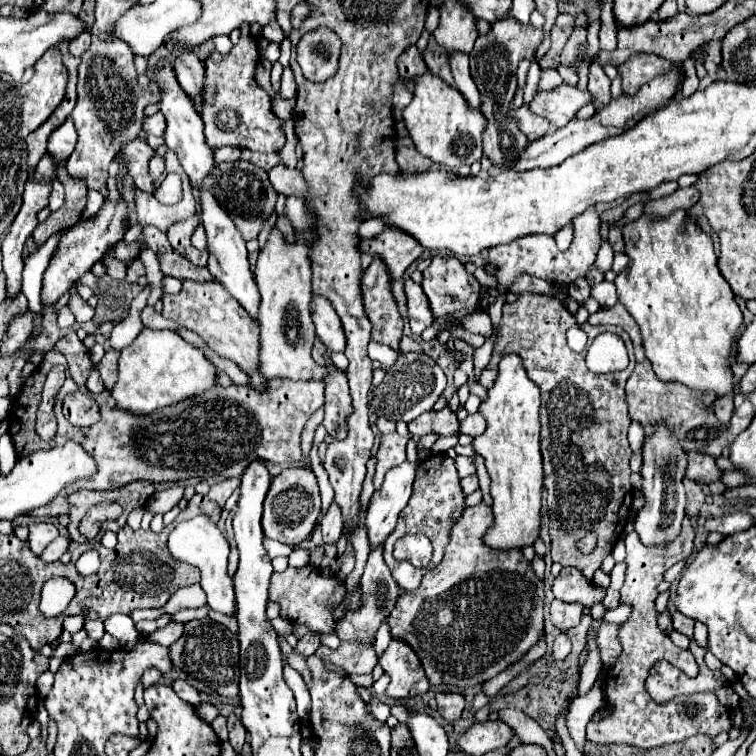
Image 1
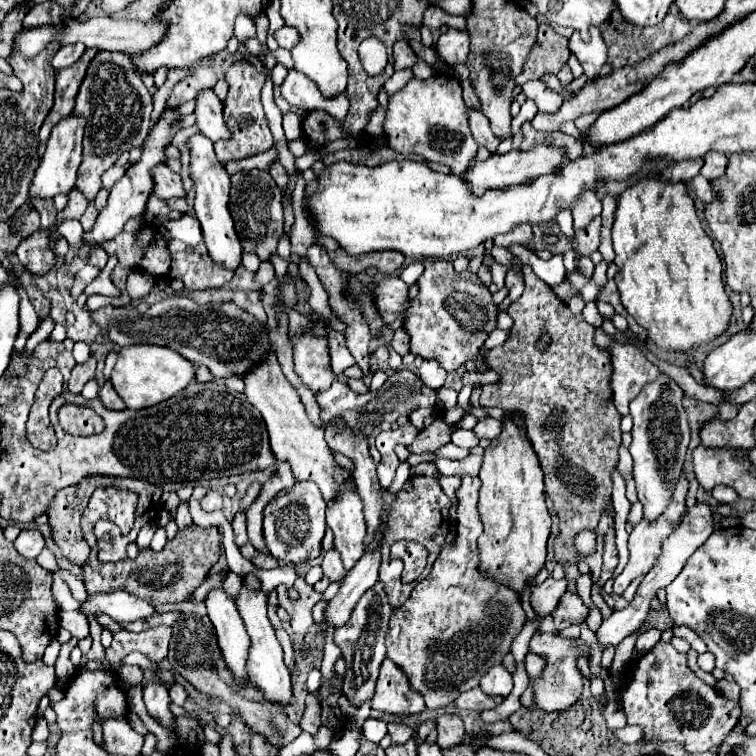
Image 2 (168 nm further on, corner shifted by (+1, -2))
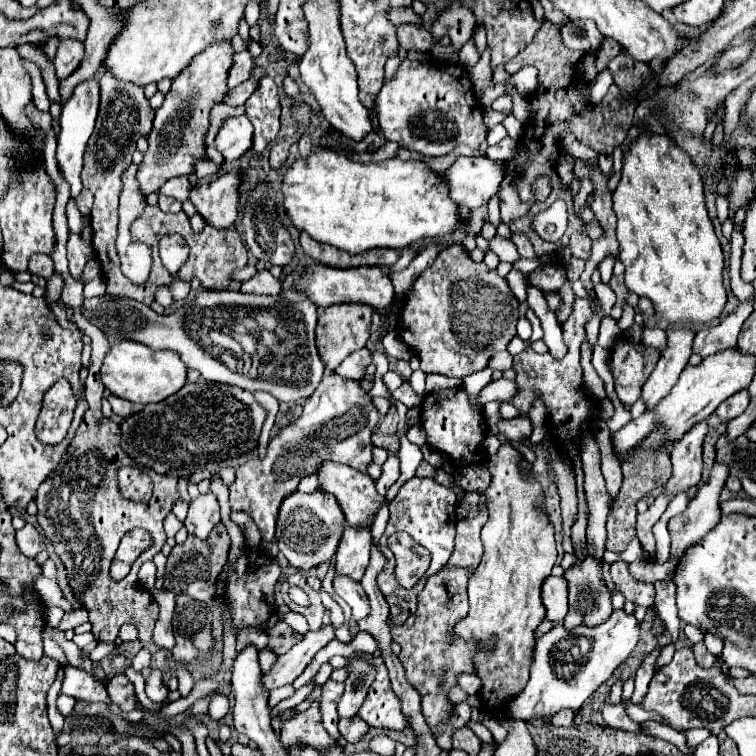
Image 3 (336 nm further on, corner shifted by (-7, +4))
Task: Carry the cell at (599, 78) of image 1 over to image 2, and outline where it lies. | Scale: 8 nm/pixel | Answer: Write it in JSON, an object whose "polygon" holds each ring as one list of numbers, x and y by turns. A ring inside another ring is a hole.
{"polygon":[[592,27,588,39,582,39,580,33,574,31,574,35,570,37,570,51,578,57,580,65,584,67,584,75,588,77,588,81,594,81,602,65,606,63,606,45,600,37,598,27]]}

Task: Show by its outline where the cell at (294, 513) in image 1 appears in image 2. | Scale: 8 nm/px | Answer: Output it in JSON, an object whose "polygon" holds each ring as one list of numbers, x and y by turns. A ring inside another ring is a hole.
{"polygon":[[296,481,294,487,280,491,264,509,264,541,270,553,284,563,304,563,320,555,320,541,326,531,326,501,312,481]]}

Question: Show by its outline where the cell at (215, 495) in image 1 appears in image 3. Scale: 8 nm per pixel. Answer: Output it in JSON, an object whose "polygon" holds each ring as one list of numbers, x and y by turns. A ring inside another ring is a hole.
{"polygon":[[212,493,200,495,190,503,188,515,184,519,186,531,190,535,196,535,198,539,206,539,218,523,220,523,220,507]]}

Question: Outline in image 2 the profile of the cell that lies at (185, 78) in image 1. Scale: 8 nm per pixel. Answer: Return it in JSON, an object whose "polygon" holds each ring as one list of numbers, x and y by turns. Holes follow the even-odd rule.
{"polygon":[[202,89,196,95,196,125,198,129,212,141,228,139,228,129,222,117,222,101,214,93,214,89]]}

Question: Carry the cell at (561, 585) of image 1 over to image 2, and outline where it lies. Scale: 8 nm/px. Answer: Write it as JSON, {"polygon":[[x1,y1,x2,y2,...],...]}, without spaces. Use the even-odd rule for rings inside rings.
{"polygon":[[548,577,542,585,534,585,532,587,530,601,532,601,532,607,534,607,536,615,538,615,538,621,542,619,542,615,552,613,552,609,556,607,556,603,560,601,560,597,566,591,568,591,568,581,566,579,556,581,552,577]]}

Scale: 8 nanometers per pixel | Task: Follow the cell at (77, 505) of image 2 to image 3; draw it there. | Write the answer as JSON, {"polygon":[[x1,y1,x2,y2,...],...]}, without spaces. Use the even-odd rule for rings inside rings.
{"polygon":[[31,101,26,105,26,114,29,119,46,133,44,145,44,164,46,172,56,187,56,207,54,207,54,231,56,231,56,249,52,253,52,261,56,271,64,273,66,277,66,287,64,287,64,303,72,305,74,317,76,317,76,327,90,335,92,339,92,359,88,367,88,377,86,377,86,401,88,401,88,411,84,413,82,421,70,441,60,465,54,469,50,477,38,487,36,491,36,507,38,507,38,523,44,531,44,535,52,541,54,551,62,559,68,575,68,585,74,591,74,597,88,609,88,617,92,623,92,633,96,641,114,641,120,627,124,623,132,623,136,627,148,627,148,637,152,637,152,629,158,617,158,605,154,597,150,595,148,589,144,589,138,581,138,569,144,561,150,561,160,547,166,543,164,527,162,521,164,517,172,511,174,503,180,499,178,493,178,481,174,475,158,475,150,469,148,475,154,481,154,495,150,503,132,503,126,501,120,491,116,489,116,473,118,467,122,465,136,465,136,461,120,447,122,433,120,427,108,419,102,417,102,395,105,387,100,385,100,365,104,361,104,353,110,347,108,339,100,329,92,327,88,319,78,315,80,303,84,299,82,295,82,283,74,281,68,273,68,261,66,261,66,241,68,241,68,223,66,223,66,205,70,198,70,185,64,179,56,160,57,141,52,129,52,117,48,112,40,111,35,103],[134,527,144,527,152,533,154,545,150,551,142,553,140,559,134,563,130,575,126,575,120,583,112,581,108,575,110,563,114,559,114,551,118,549,120,539,124,537,126,531]]}

